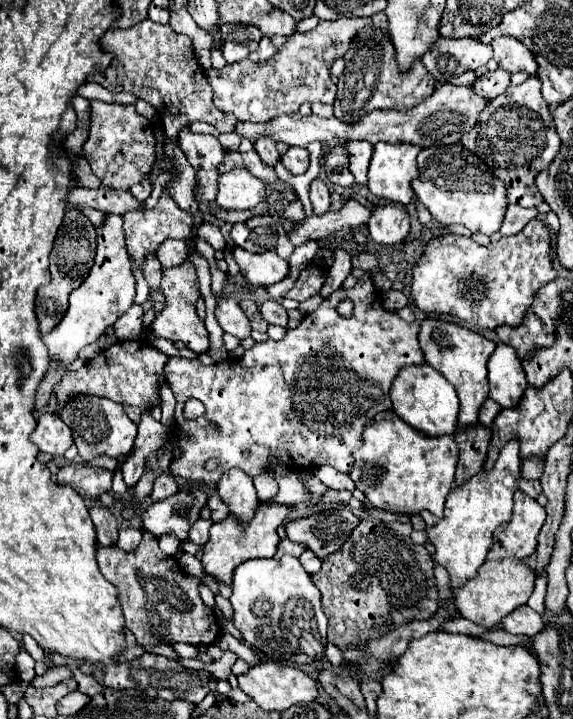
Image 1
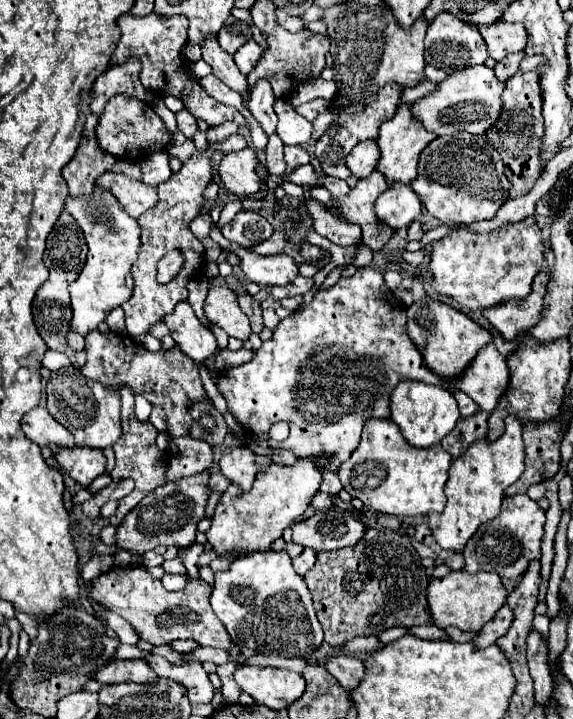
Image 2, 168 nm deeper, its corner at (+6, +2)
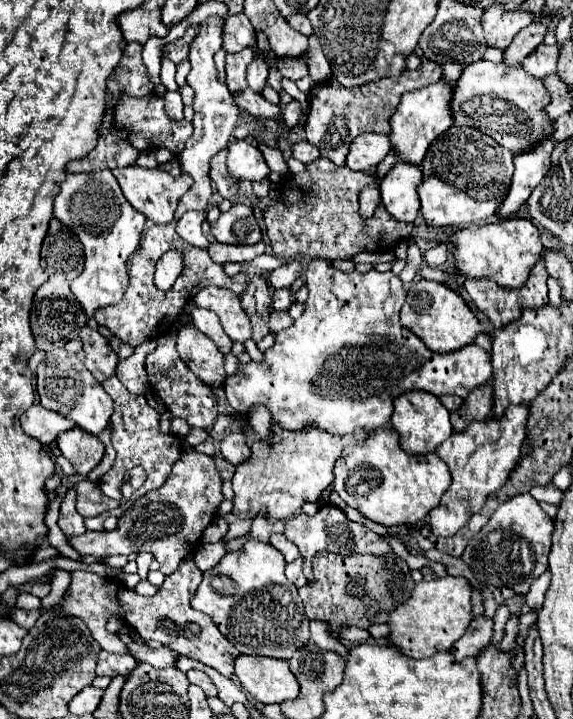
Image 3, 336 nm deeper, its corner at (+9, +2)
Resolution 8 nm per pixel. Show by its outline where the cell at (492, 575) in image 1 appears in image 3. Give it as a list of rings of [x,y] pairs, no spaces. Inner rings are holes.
[[[443,576],[429,582],[419,582],[405,606],[393,610],[389,616],[391,642],[411,658],[427,658],[451,648],[459,640],[473,620],[471,584],[463,576]]]

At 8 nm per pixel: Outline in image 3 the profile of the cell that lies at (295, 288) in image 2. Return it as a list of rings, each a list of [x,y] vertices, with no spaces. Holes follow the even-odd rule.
[[[285,288],[273,292],[273,308],[275,310],[287,310],[291,306],[291,294],[285,294]]]

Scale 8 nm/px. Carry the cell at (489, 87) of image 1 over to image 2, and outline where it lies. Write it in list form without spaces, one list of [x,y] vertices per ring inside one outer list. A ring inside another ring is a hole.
[[[520,52],[520,54],[510,54],[508,58],[500,60],[496,66],[494,66],[494,72],[498,76],[498,80],[508,80],[512,74],[518,72],[518,66],[520,66],[520,60],[524,58],[526,54]]]

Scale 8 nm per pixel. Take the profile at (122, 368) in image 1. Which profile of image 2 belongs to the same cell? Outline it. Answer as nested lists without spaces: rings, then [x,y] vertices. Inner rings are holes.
[[[92,330],[84,338],[86,338],[88,360],[80,368],[80,372],[86,378],[102,382],[104,386],[110,386],[110,388],[124,384],[132,390],[134,396],[140,394],[152,406],[162,408],[168,416],[168,434],[170,436],[186,436],[190,432],[192,418],[188,414],[188,408],[194,402],[210,400],[204,390],[204,384],[200,380],[200,364],[196,364],[186,354],[182,354],[178,346],[174,346],[166,352],[150,352],[124,334],[100,332],[100,330]]]

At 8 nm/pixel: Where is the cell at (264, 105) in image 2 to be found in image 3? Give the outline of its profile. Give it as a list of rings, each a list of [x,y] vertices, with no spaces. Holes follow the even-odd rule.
[[[255,54],[249,70],[247,70],[247,84],[257,90],[257,92],[263,92],[263,88],[267,86],[267,74],[269,74],[269,68],[267,64]]]

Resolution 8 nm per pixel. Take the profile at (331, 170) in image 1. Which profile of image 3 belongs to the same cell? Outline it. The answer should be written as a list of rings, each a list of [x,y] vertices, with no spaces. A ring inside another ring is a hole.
[[[423,58],[423,66],[419,70],[405,70],[405,74],[397,78],[381,78],[377,82],[367,82],[357,88],[343,88],[333,78],[319,82],[309,92],[311,106],[305,118],[305,138],[319,148],[321,158],[329,158],[335,166],[345,166],[345,156],[349,152],[351,142],[365,132],[389,134],[389,118],[393,116],[399,98],[405,92],[429,86],[441,80],[441,68]]]

